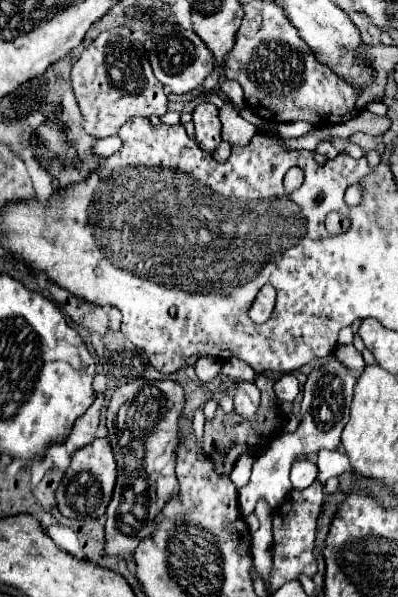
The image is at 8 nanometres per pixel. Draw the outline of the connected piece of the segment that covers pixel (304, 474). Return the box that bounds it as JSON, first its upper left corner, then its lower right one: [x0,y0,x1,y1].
[291,460,317,490]

